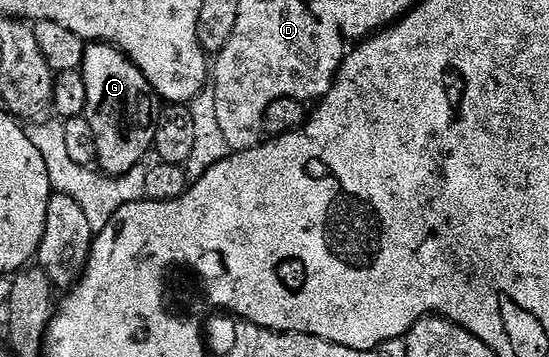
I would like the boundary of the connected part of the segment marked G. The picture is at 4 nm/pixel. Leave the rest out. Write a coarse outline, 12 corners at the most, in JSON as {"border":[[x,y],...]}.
{"border":[[110,42],[86,45],[97,164],[121,176],[156,143],[157,97]]}

